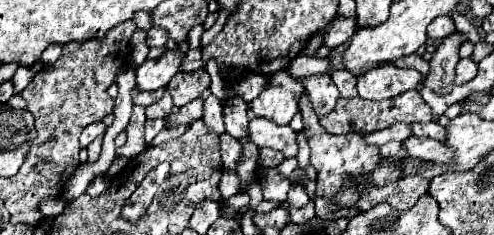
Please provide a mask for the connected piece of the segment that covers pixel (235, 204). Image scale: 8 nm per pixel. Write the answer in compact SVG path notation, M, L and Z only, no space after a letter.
M247 193L237 194L228 199L222 198L221 201L219 201L219 204L220 204L219 214L222 215L225 209L239 210L242 207L247 208L249 205L249 201L250 201L250 198Z

